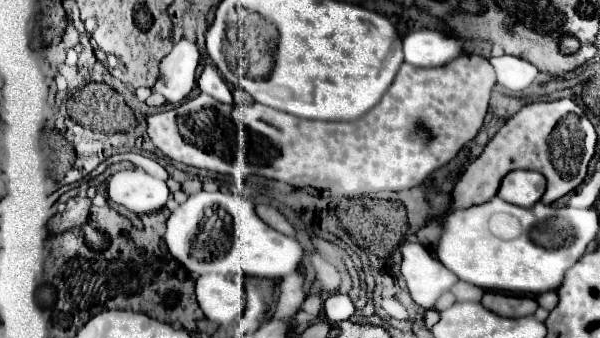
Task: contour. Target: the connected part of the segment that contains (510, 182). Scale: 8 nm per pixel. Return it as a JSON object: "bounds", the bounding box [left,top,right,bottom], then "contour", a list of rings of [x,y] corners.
{"bounds":[497,171,545,207],"contour":[[[511,171],[505,175],[497,195],[513,205],[531,207],[541,199],[543,193],[545,177],[539,171]]]}

